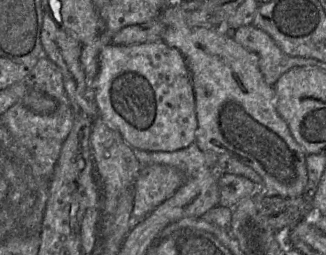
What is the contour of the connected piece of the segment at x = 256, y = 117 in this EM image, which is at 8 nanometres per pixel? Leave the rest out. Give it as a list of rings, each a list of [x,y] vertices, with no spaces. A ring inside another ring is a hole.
[[[167,27],[162,42],[176,48],[186,58],[193,88],[197,129],[195,143],[202,152],[228,154],[254,169],[263,180],[267,196],[296,198],[305,194],[308,182],[307,154],[293,138],[287,123],[276,109],[274,87],[268,85],[259,68],[258,56],[238,44],[233,33],[212,27]]]

